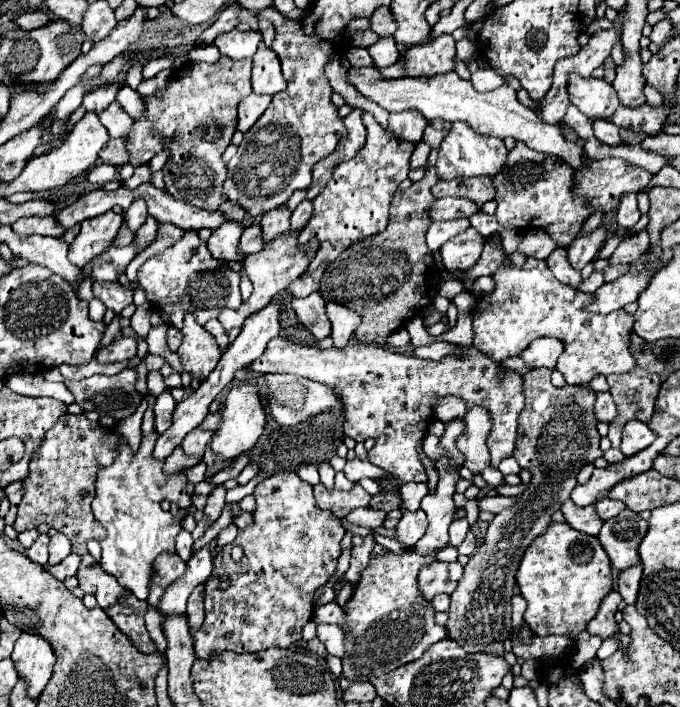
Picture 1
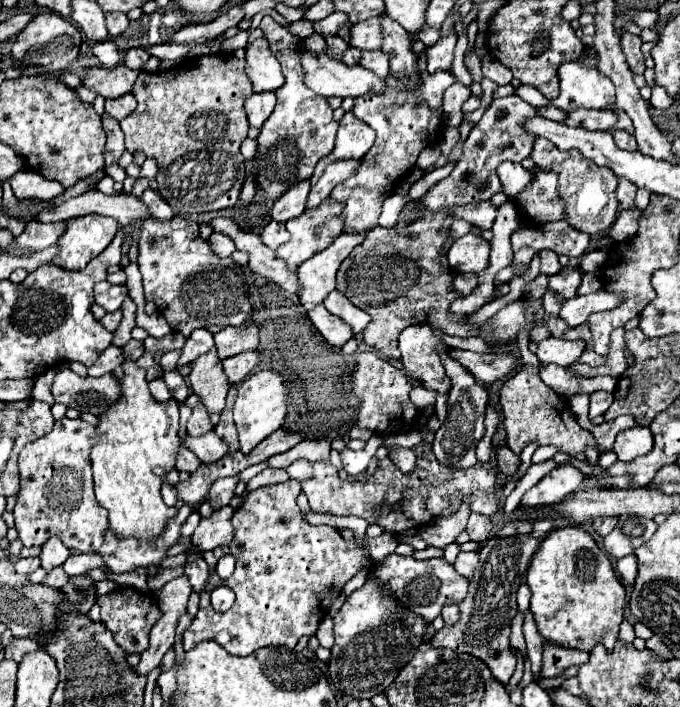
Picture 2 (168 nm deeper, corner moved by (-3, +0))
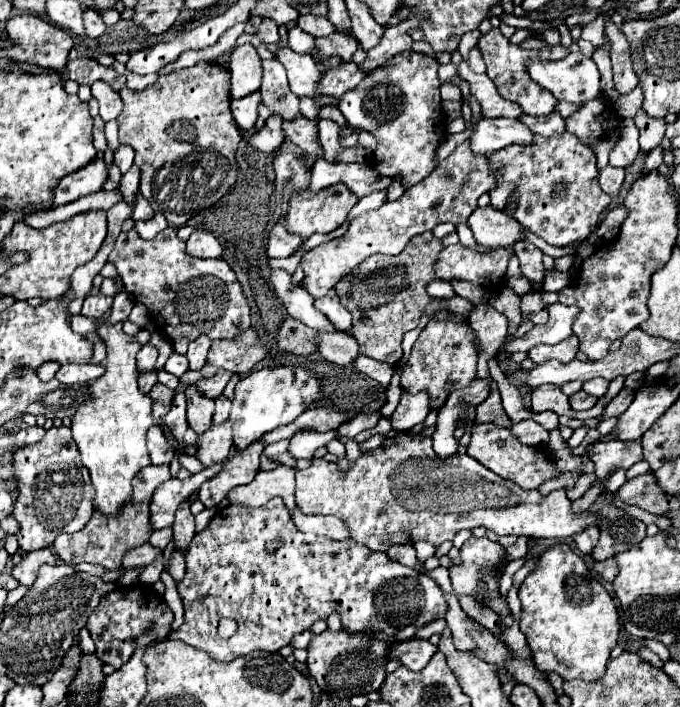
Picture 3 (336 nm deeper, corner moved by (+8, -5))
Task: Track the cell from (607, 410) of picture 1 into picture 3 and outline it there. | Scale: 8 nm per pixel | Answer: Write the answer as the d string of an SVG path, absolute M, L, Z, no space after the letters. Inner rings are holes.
M578 391L578 393L570 395L570 405L572 405L574 411L586 411L586 409L592 409L596 403L598 403L598 397L588 395L586 391Z

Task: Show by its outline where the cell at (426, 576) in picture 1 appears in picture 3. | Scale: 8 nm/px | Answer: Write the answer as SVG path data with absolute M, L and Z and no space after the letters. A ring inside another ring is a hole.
M280 497L270 499L268 505L264 505L260 509L246 509L246 507L240 507L240 505L228 505L228 507L220 509L220 511L216 511L216 515L208 523L208 527L204 531L196 533L196 537L192 539L192 543L188 547L188 553L186 553L186 575L184 575L182 581L176 583L176 589L178 589L180 597L182 597L182 603L184 603L184 623L182 623L180 629L170 631L168 639L180 639L186 645L192 645L192 647L208 653L216 661L232 661L232 659L236 659L240 655L246 655L246 653L252 653L252 651L270 651L270 653L274 653L274 651L282 649L284 645L288 645L290 639L296 633L308 631L312 627L312 623L318 621L318 619L326 621L328 615L334 613L334 611L340 613L340 621L346 621L346 629L350 633L376 633L376 637L384 637L384 641L388 641L388 645L392 645L392 643L398 643L398 641L412 639L426 623L430 623L430 621L434 621L438 617L444 617L444 613L448 609L446 599L442 595L442 589L438 587L438 583L434 579L430 579L428 575L424 575L420 571L414 571L410 567L404 567L404 565L392 561L386 553L376 553L376 551L368 553L368 549L364 545L354 543L352 539L334 541L330 537L316 537L316 535L304 535L304 533L300 533L294 527L294 523L292 523L292 519L288 515L288 509L286 509L286 505L284 505L284 501ZM274 539L280 539L282 547L276 553L268 553L264 549L264 545L268 541L274 541ZM220 617L230 617L230 619L234 619L238 623L238 631L230 639L220 639L220 635L216 631Z

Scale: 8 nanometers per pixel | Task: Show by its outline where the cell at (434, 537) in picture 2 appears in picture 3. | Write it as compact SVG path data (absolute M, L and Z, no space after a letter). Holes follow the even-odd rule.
M418 541L418 543L414 543L414 549L416 549L420 561L426 561L426 559L432 557L434 551L436 551L436 547L434 547L432 543L428 543L428 541Z

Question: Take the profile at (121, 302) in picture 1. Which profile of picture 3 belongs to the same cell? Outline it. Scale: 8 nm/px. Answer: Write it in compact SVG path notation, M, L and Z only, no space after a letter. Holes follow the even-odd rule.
M96 295L96 297L86 297L84 299L84 307L82 307L82 315L84 317L102 317L112 305L112 297L106 295Z

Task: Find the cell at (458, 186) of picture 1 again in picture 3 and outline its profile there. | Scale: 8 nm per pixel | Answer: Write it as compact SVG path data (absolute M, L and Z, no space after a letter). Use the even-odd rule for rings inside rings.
M464 141L450 157L440 161L438 167L424 181L420 181L420 185L414 185L410 191L406 191L402 199L386 201L380 209L354 217L344 237L306 251L302 255L302 289L308 291L314 299L320 299L370 255L398 255L404 251L412 235L432 231L438 223L466 223L476 209L478 197L490 191L494 185L496 177L488 159L484 155L474 155L468 147L468 141Z

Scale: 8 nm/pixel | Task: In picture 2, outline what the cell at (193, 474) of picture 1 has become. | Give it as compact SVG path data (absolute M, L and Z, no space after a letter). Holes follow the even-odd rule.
M181 448L175 466L177 466L177 470L183 470L183 472L193 474L193 472L201 466L201 462L199 462L199 458L197 458L193 452L189 452L187 448Z

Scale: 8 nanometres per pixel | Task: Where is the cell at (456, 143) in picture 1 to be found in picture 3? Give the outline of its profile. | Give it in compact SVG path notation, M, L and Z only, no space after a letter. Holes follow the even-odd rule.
M498 185L498 187L494 187L494 189L490 191L490 197L492 197L490 205L492 205L494 209L502 209L502 211L504 211L506 199L508 199L510 191L512 191L512 185Z

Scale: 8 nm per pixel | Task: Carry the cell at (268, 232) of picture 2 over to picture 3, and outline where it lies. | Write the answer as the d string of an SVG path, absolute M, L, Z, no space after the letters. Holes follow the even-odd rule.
M274 225L268 241L268 257L290 257L302 247L302 237L288 233L282 225Z

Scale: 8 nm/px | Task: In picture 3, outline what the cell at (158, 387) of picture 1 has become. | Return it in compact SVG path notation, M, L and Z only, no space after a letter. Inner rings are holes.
M150 343L143 345L136 356L139 372L155 370L157 357L158 350L156 347Z

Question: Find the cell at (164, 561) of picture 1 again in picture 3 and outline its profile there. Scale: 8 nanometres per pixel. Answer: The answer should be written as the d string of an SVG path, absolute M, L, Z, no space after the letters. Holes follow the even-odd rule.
M148 465L144 467L132 481L134 493L132 493L132 505L124 507L124 513L120 513L120 517L104 517L104 513L100 513L98 509L94 509L92 519L88 521L88 525L80 531L80 533L60 533L54 539L54 551L56 555L68 563L68 565L78 565L82 561L86 563L98 563L102 567L106 567L108 571L120 569L122 567L122 555L140 545L146 543L148 537L152 535L152 527L150 527L150 497L156 491L156 487L164 481L168 481L170 475L170 465Z

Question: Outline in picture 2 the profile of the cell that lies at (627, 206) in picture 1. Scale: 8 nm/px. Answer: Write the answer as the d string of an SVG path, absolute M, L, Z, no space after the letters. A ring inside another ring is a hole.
M621 178L619 180L619 188L617 188L617 200L621 210L635 210L635 184L631 184L629 180Z

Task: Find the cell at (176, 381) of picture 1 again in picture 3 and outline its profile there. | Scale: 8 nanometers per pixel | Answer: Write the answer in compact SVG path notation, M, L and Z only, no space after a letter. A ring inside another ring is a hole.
M156 383L148 395L152 397L152 415L154 415L156 419L162 419L162 417L168 413L168 409L170 409L174 391L168 389L168 387L162 385L162 383Z

